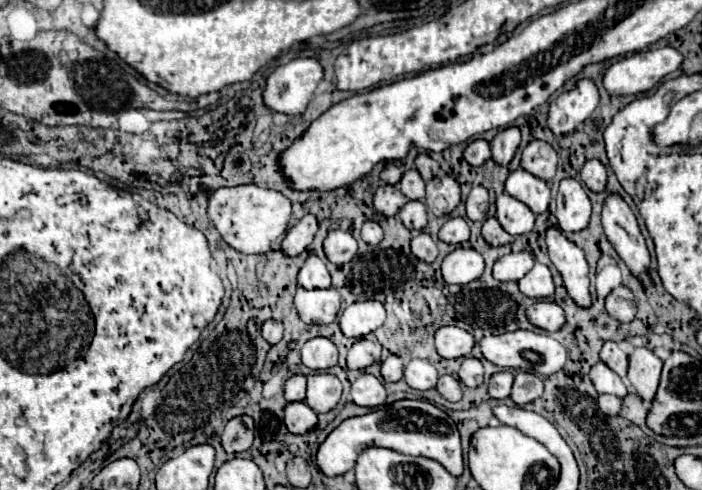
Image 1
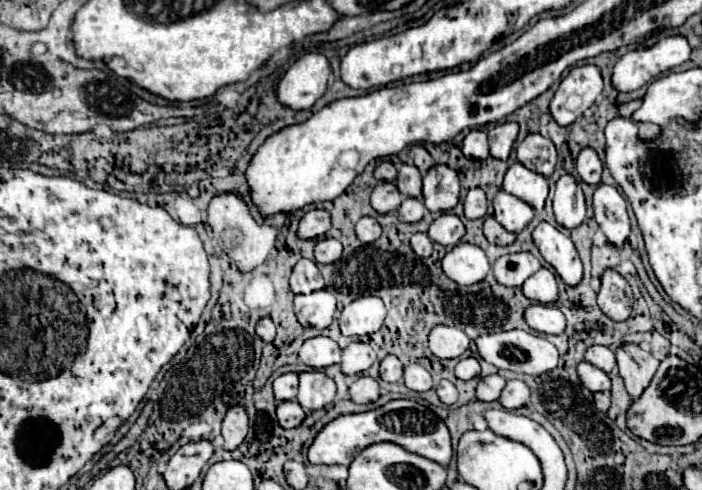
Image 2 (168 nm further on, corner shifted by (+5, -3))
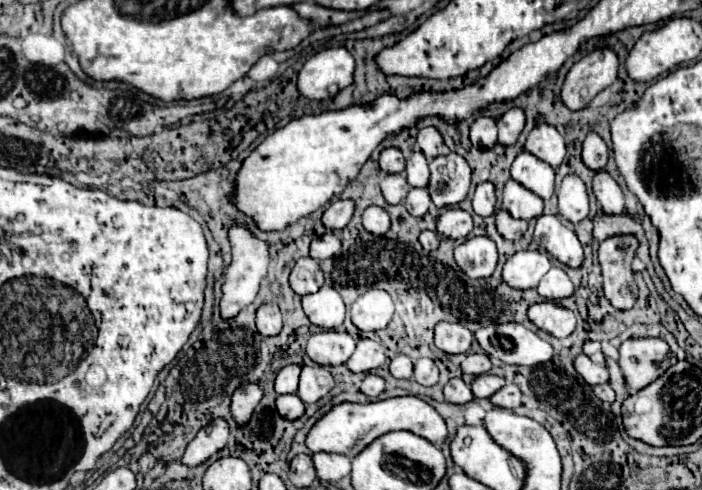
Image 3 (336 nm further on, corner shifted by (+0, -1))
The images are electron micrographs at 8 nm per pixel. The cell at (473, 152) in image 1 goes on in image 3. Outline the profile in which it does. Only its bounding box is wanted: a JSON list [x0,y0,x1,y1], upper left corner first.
[470,116,498,148]

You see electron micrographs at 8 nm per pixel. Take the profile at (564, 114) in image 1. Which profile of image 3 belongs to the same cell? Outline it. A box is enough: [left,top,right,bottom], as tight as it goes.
[562,48,618,110]

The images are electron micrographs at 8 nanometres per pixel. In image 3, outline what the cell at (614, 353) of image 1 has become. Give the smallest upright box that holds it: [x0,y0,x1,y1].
[584,340,604,364]

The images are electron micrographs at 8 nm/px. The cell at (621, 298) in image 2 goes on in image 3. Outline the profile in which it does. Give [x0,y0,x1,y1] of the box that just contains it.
[598,234,640,308]

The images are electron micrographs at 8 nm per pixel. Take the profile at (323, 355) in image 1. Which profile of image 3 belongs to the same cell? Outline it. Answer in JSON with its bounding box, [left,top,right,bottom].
[306,332,356,366]

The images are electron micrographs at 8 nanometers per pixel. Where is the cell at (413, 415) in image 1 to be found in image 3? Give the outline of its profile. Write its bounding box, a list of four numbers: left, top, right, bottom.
[306,396,448,458]

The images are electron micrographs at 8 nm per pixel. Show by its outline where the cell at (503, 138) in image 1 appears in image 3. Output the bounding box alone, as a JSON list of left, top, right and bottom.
[498,108,526,146]

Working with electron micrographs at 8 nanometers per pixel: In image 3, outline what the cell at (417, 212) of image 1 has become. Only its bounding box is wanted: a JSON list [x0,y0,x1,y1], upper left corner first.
[404,188,432,216]

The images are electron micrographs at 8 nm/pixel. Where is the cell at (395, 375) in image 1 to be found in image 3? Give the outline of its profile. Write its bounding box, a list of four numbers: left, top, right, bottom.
[390,354,414,378]

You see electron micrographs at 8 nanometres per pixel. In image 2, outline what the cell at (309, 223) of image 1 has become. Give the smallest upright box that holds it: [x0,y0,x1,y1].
[297,210,331,240]

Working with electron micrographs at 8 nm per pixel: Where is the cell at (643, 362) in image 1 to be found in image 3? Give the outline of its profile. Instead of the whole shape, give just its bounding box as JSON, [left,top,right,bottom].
[620,338,670,394]

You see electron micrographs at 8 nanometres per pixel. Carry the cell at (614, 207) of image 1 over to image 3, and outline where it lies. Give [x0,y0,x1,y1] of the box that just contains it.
[592,170,624,214]

